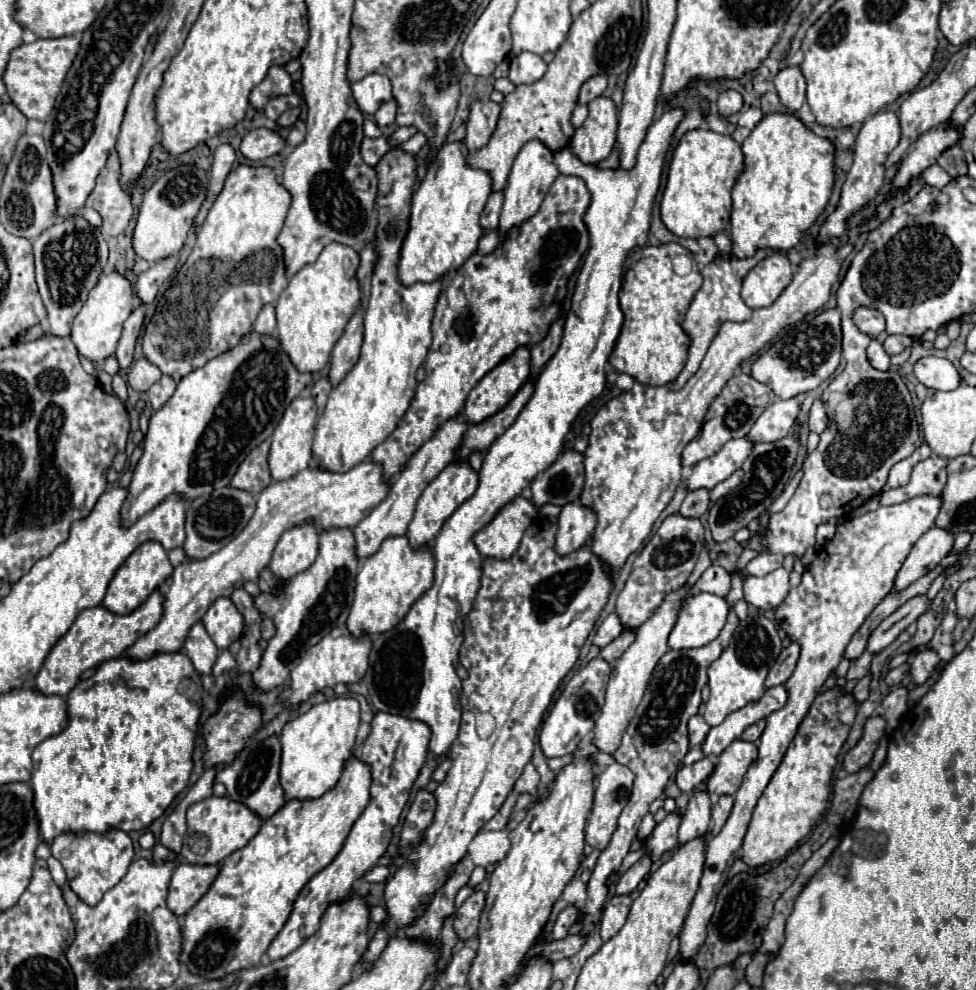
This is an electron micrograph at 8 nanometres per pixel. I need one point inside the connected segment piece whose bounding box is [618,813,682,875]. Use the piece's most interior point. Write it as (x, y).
(664, 837)

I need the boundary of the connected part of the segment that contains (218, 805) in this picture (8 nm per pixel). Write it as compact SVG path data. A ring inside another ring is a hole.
M212 795L200 803L190 805L186 823L188 823L188 831L184 837L184 847L180 851L184 861L200 863L200 865L218 865L236 849L242 849L258 833L262 819L254 811L250 811L244 803L238 803L228 795L224 797Z

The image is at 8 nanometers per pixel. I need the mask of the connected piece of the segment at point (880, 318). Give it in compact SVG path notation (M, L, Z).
M858 307L854 311L854 323L862 333L870 337L876 337L884 331L884 315L872 307Z

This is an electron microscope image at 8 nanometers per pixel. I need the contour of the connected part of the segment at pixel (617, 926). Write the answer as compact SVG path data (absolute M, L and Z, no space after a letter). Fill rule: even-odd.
M630 895L612 897L608 901L608 905L602 911L602 919L600 919L600 937L602 937L602 941L608 941L610 937L614 937L622 929L624 921L628 917L630 905L632 905Z

